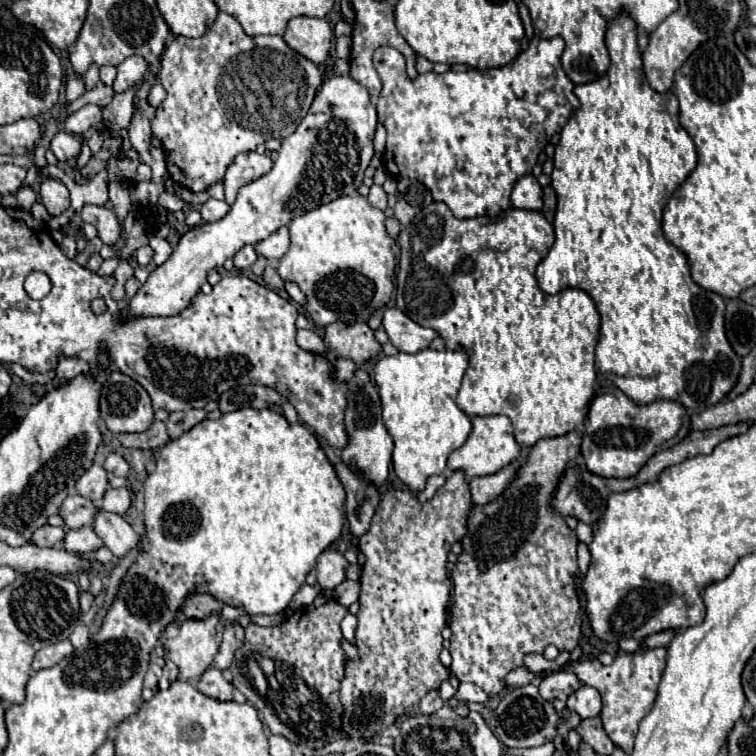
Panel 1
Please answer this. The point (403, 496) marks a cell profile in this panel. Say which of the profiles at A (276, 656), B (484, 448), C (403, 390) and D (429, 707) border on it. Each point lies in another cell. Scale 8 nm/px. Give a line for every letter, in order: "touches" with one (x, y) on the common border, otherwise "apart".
A: touches (338, 696)
B: touches (460, 471)
C: touches (413, 491)
D: touches (427, 693)

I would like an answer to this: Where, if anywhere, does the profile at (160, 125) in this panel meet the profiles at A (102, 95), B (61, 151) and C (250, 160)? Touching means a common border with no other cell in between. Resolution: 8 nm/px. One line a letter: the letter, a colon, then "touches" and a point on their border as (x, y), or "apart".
A: apart
B: apart
C: touches (234, 159)

